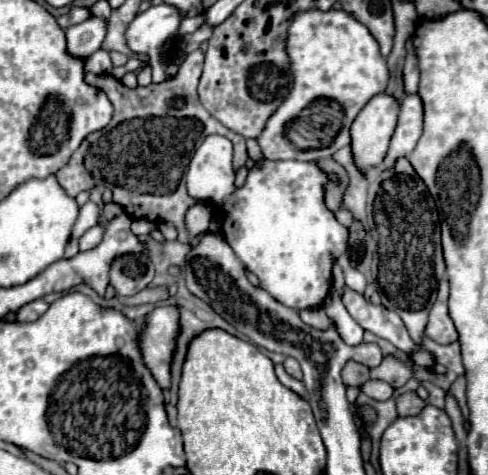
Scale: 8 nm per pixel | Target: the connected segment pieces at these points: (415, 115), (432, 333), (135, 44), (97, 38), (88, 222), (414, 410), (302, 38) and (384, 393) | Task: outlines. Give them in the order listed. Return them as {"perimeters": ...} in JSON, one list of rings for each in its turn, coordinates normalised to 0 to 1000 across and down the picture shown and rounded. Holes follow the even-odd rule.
{"perimeters":[[[[832,198],[820,219],[816,265],[799,295],[795,324],[791,324],[787,341],[775,349],[775,358],[807,354],[807,341],[820,328],[836,328],[848,316],[848,307],[865,282],[865,248],[869,248],[865,211],[857,206],[857,198]]],[[[910,585],[902,594],[902,611],[898,611],[898,627],[881,653],[881,674],[873,686],[873,707],[881,707],[885,716],[893,716],[898,724],[922,724],[939,716],[939,699],[918,665],[918,589]]],[[[307,13],[299,25],[283,29],[279,42],[262,55],[258,88],[275,109],[307,118],[311,173],[330,175],[340,166],[336,137],[330,128],[332,93],[365,67],[373,29],[357,13]]],[[[180,38],[168,51],[143,55],[135,63],[135,101],[152,122],[176,122],[197,109],[217,80],[217,46],[205,38]]],[[[180,421],[168,438],[164,438],[164,455],[156,463],[156,476],[148,484],[148,497],[152,501],[164,501],[180,480],[197,476],[201,472],[201,459],[205,459],[205,438],[201,429],[193,429],[189,421]]],[[[828,825],[811,838],[816,876],[852,876],[873,855],[873,846],[852,825]]],[[[631,21],[602,38],[590,59],[590,118],[602,147],[602,185],[549,253],[529,291],[545,337],[652,337],[672,333],[701,307],[717,303],[717,261],[766,198],[791,189],[799,164],[791,126],[775,105],[775,88],[746,51],[705,21]],[[631,232],[648,307],[615,312],[586,286],[586,265]]],[[[754,800],[742,808],[742,825],[766,842],[795,842],[807,829],[807,817],[783,800]]]]}

